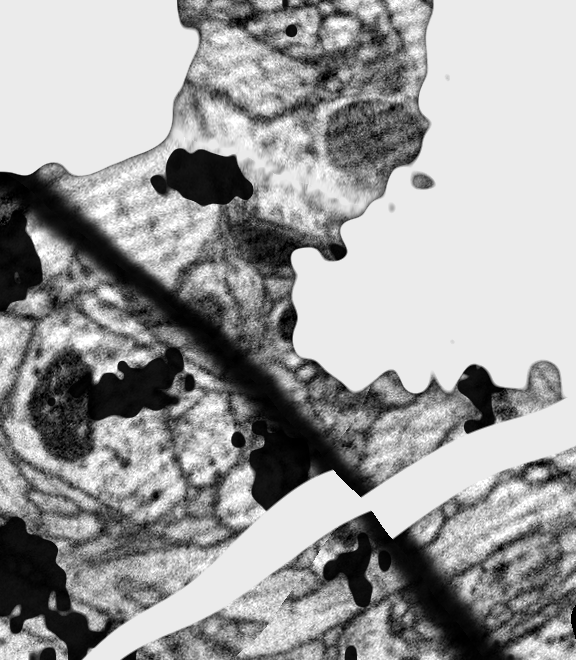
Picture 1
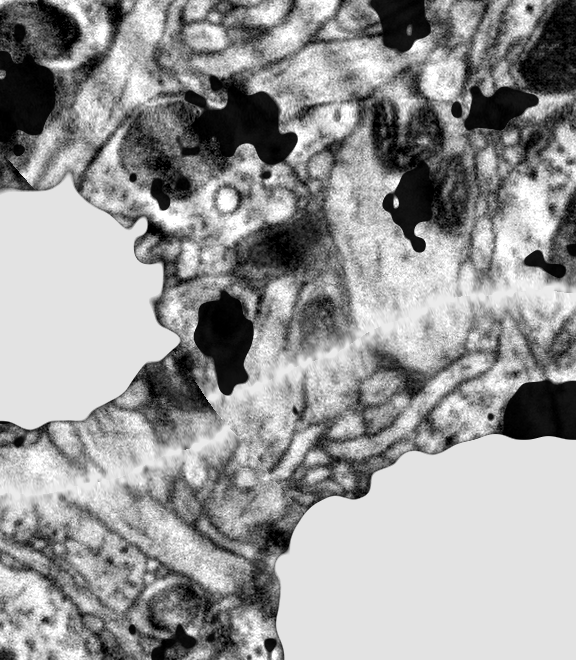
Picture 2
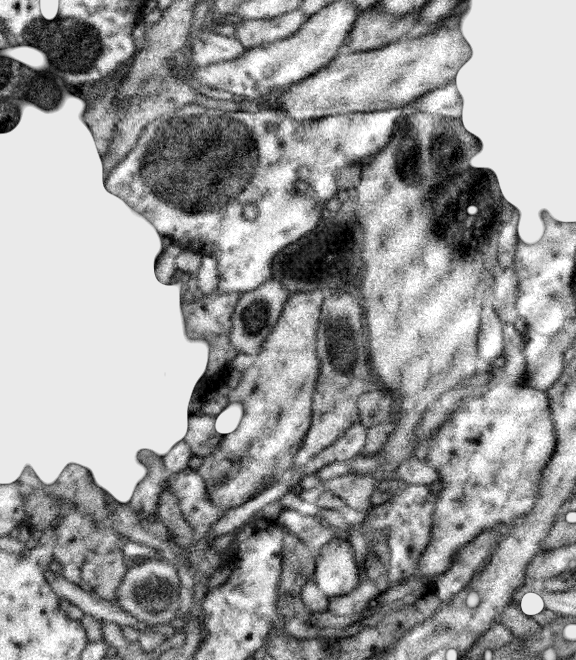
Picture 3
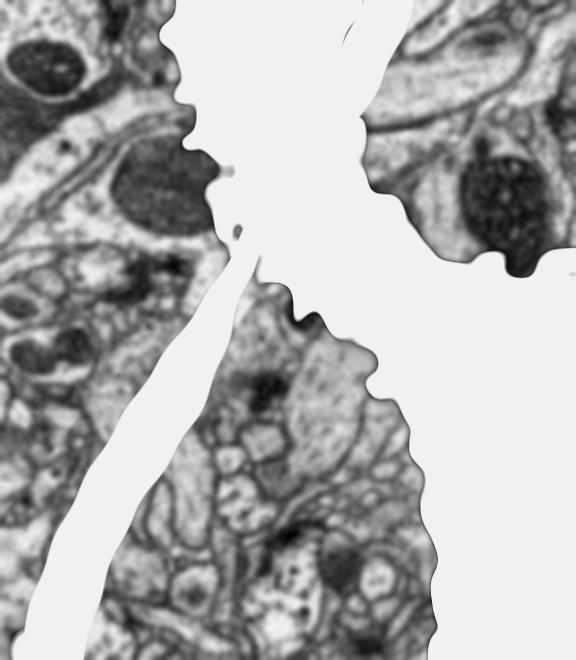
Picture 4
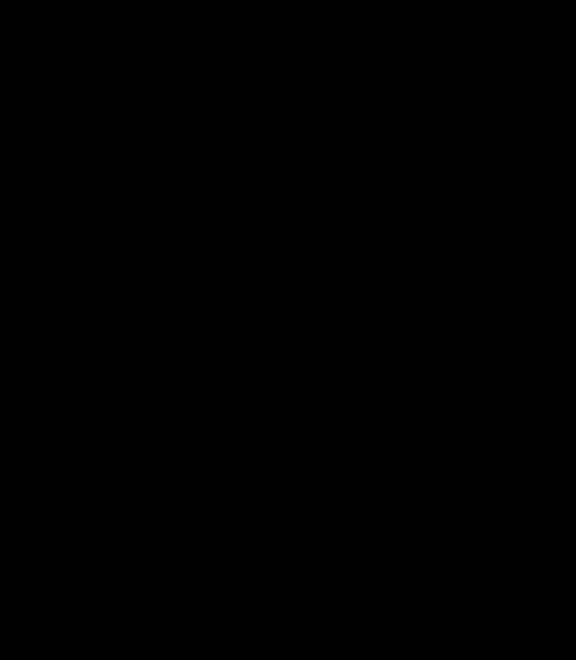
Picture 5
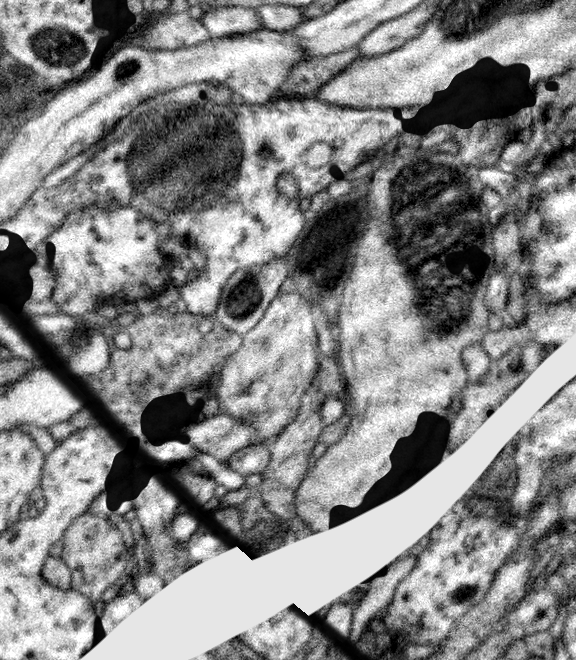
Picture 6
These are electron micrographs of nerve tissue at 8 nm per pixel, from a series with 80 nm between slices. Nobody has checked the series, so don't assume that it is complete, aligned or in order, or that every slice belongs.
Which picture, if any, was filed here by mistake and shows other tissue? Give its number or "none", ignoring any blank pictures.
none

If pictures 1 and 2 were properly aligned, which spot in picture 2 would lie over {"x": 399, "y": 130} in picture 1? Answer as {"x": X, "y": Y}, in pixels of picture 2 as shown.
{"x": 152, "y": 134}

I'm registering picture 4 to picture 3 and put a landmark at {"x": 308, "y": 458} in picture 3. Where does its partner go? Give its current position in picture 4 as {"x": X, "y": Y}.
{"x": 355, "y": 462}

